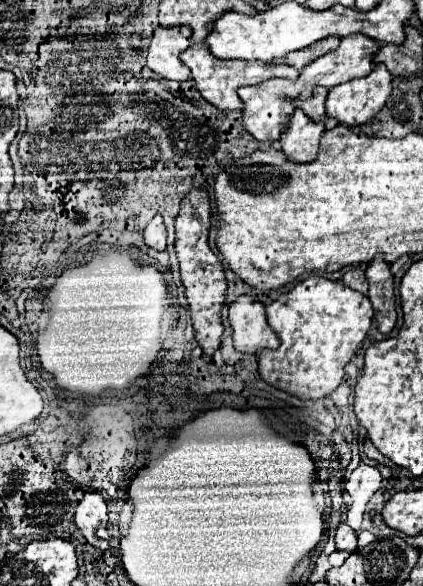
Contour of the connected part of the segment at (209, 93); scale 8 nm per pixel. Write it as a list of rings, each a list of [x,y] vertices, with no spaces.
[[[203,44],[187,48],[181,54],[181,60],[191,70],[191,78],[197,82],[201,96],[219,110],[241,110],[243,108],[243,100],[237,96],[237,88],[241,88],[241,86],[253,86],[253,84],[259,84],[259,82],[273,78],[273,76],[289,78],[289,66],[285,66],[285,64],[265,64],[259,60],[251,60],[251,62],[247,62],[247,60],[221,60],[221,58],[211,56],[211,50],[205,50]]]

